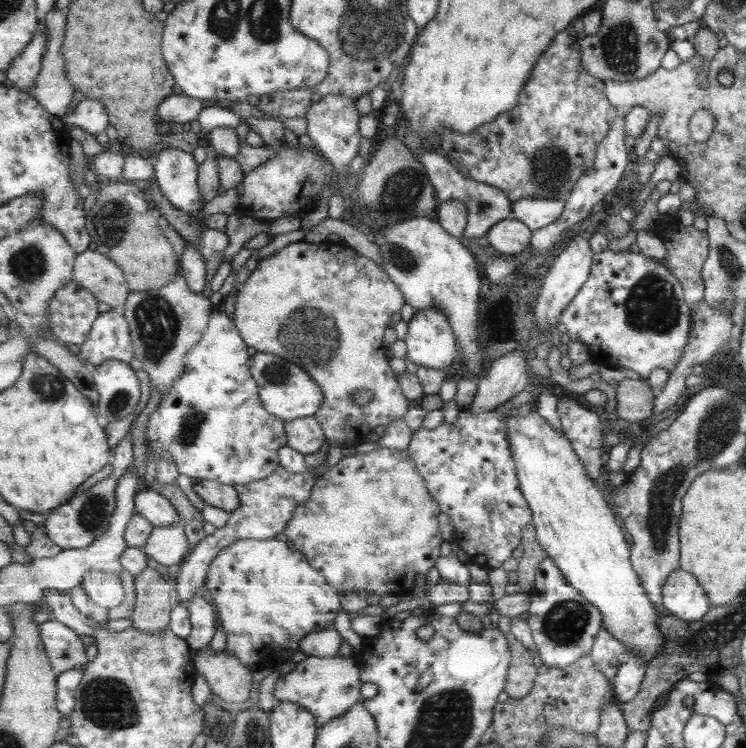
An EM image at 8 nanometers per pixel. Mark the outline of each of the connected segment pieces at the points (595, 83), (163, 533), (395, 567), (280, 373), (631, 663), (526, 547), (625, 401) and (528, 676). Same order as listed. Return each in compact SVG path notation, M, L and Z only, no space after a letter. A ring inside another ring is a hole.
M560 30L536 60L531 78L520 90L515 107L502 112L495 120L481 124L469 134L442 130L440 149L452 161L468 170L471 178L500 188L511 202L521 198L558 198L564 200L574 188L578 176L593 162L596 146L607 134L616 109L605 98L601 80L589 76L581 67L577 37Z
M177 521L170 527L154 527L143 550L163 566L181 565L192 550L183 525Z
M386 446L379 447L368 453L356 453L355 455L343 456L339 462L330 467L325 475L321 476L315 483L312 490L311 498L301 506L295 509L292 520L289 521L288 527L284 530L284 534L288 540L294 544L294 548L305 554L307 562L313 565L313 568L319 569L324 573L333 588L341 594L349 594L351 592L363 592L373 596L404 596L411 594L411 590L417 584L417 576L425 576L429 574L429 570L436 566L437 559L441 556L441 530L439 530L439 510L440 504L436 501L435 496L429 492L428 485L425 482L424 476L421 476L419 469L416 467L415 461L412 460L407 450L397 450L387 448Z
M256 352L249 359L252 375L260 385L260 398L264 408L281 420L292 421L315 416L324 406L325 392L307 369L271 352Z
M628 654L625 662L617 667L615 676L610 682L615 701L619 704L629 702L638 693L645 667L637 655Z
M529 524L521 528L522 535L520 545L523 554L518 559L518 565L515 570L517 584L521 591L529 592L535 582L536 568L541 560L548 556L541 550L539 542L536 541L535 529Z
M623 378L614 389L614 412L617 418L635 422L652 417L654 397L646 381Z
M511 633L505 634L504 637L510 654L505 684L506 699L522 700L537 678L537 655L533 656Z

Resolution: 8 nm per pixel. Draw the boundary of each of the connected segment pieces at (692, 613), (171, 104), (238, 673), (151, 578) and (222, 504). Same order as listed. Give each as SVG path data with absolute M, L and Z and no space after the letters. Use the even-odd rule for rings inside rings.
M681 569L670 572L664 580L661 606L679 620L699 620L711 608L697 579Z
M185 94L169 95L158 108L158 118L183 124L198 118L207 103Z
M227 650L212 653L193 651L193 664L211 689L223 702L247 702L251 698L252 670Z
M147 567L136 577L136 607L132 614L132 626L143 632L163 632L171 624L172 610L178 600L174 581L163 577L157 570Z
M197 479L193 481L193 490L205 505L213 505L227 511L234 511L240 507L240 496L234 486L217 480Z

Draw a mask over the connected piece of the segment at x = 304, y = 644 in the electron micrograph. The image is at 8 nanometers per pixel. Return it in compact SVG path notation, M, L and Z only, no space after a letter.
M331 623L325 627L325 630L308 634L299 641L299 644L300 650L309 657L333 658L340 654L343 641L335 624Z

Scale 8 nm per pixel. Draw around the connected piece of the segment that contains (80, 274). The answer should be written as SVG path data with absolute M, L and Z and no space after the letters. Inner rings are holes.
M96 249L76 255L74 280L112 310L122 311L132 295L120 265Z

